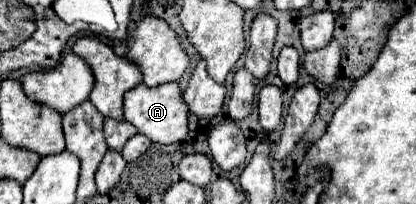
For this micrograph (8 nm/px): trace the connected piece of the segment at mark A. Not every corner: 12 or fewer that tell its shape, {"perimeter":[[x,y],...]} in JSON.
{"perimeter":[[178,83],[136,85],[124,119],[154,143],[188,135]]}

